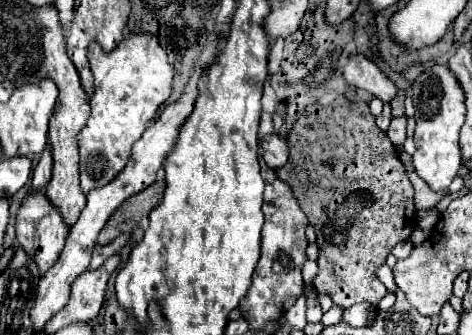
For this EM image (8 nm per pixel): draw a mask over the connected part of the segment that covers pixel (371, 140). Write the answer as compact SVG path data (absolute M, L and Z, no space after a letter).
M339 96L327 108L319 108L309 118L301 114L287 136L287 144L289 162L275 172L293 188L301 210L315 228L315 242L319 246L319 274L313 286L319 294L331 296L331 300L341 308L349 308L363 300L377 304L387 294L387 288L377 278L377 270L385 264L391 248L397 242L407 240L417 226L417 210L413 204L415 190L395 152L395 146L389 136L377 128L375 116L369 112L369 104L349 102L345 96Z

